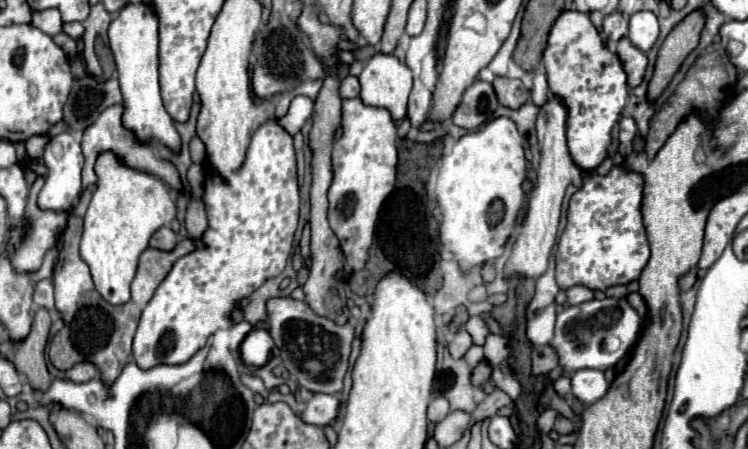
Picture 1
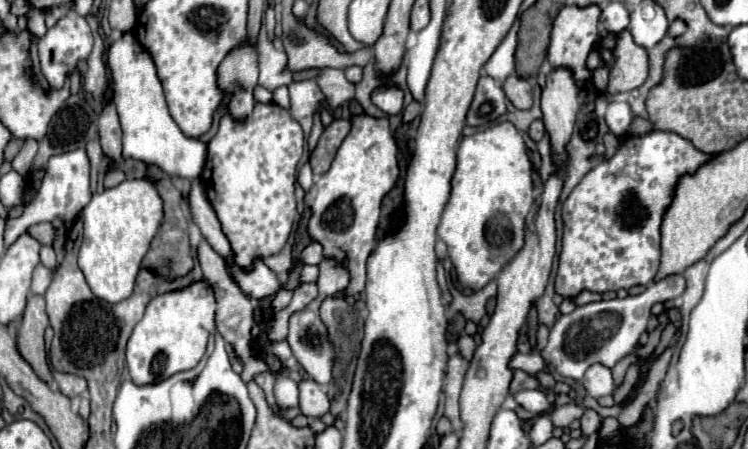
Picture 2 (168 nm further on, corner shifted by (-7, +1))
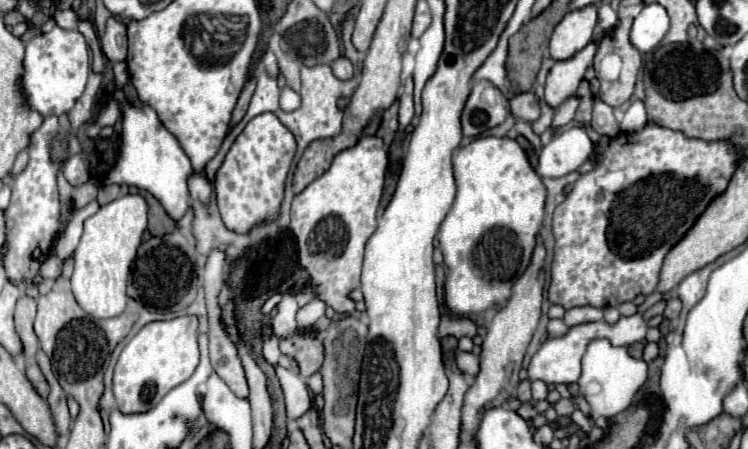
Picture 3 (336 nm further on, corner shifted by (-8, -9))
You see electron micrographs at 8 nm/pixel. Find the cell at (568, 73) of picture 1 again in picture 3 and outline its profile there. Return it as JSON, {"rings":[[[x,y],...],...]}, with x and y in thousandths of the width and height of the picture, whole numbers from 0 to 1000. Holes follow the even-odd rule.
{"rings":[[[794,11],[757,29],[738,73],[735,127],[741,136],[754,136],[770,122],[770,114],[778,114],[791,91],[797,51],[799,33]]]}

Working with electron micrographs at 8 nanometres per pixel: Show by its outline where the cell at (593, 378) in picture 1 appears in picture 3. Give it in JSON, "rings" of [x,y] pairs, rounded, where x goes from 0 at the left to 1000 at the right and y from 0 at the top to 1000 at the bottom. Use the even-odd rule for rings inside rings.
{"rings":[[[797,755],[786,768],[778,795],[778,835],[773,844],[775,880],[789,898],[794,929],[824,929],[845,898],[853,866],[861,857],[866,813],[861,800],[842,795],[837,773],[818,773],[810,755]]]}

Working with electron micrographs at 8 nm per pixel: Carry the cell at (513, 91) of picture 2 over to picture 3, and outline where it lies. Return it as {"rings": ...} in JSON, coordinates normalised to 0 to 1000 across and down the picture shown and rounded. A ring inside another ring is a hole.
{"rings":[[[693,207],[693,212],[687,212],[684,220],[682,220],[682,243],[684,243],[684,252],[693,261],[693,265],[698,265],[698,269],[703,269],[703,274],[711,274],[711,269],[717,269],[719,261],[722,261],[722,234],[719,234],[719,220],[717,220],[717,212],[714,207]]]}

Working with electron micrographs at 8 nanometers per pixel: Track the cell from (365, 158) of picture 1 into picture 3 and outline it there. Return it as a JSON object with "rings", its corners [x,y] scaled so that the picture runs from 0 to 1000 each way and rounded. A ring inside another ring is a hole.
{"rings":[[[487,301],[473,327],[452,341],[441,376],[390,448],[388,479],[390,514],[398,532],[401,590],[412,604],[422,661],[452,697],[468,697],[473,688],[465,653],[481,635],[487,550],[503,514],[503,470],[513,425],[516,372],[519,336],[513,314],[503,301]]]}

